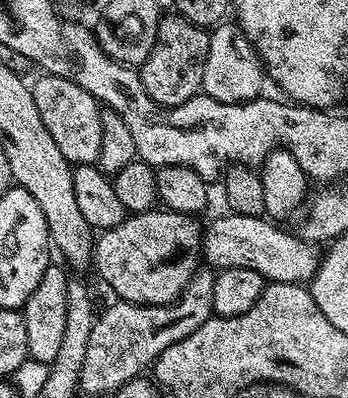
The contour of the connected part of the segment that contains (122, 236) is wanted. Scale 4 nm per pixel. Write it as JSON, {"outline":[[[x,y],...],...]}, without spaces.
{"outline":[[[157,207],[149,213],[134,213],[125,216],[122,223],[113,229],[105,229],[95,238],[92,265],[96,273],[116,292],[121,301],[139,305],[165,305],[175,301],[180,292],[196,276],[202,257],[202,225],[195,216],[174,213],[167,207]]]}

